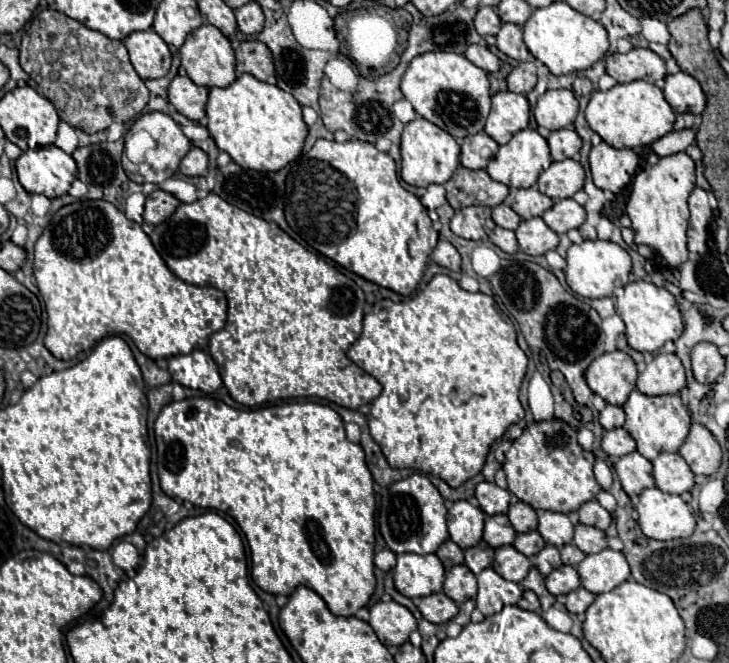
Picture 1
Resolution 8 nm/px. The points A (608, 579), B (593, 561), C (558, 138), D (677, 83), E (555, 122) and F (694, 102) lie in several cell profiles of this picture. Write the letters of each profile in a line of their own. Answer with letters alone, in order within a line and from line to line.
A B
C
D F
E

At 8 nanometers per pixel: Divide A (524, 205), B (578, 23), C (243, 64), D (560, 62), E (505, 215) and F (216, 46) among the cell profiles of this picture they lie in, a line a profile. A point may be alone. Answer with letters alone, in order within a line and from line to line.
A
B D
C
E
F

